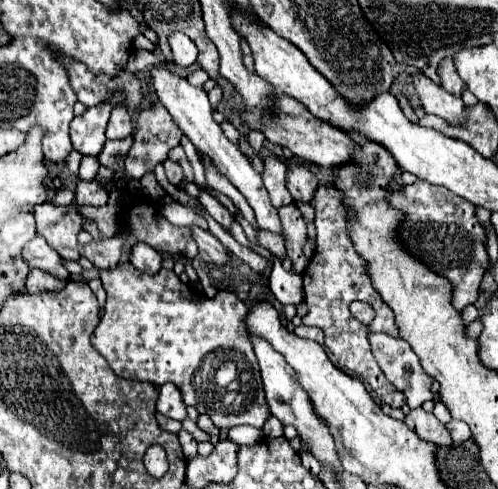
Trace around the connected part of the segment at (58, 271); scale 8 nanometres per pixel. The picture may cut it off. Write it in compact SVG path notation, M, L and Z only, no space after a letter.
M36 236L24 248L22 256L30 268L40 268L60 280L68 280L68 276L70 276L70 272L62 264L62 256L58 256L58 252L54 252L54 248L50 248L46 244L46 240L42 240L42 236Z

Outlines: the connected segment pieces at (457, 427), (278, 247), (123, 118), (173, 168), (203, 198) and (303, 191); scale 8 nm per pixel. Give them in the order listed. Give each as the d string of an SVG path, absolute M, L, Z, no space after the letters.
M450 420L448 424L446 424L446 428L450 430L450 434L452 434L452 440L458 444L458 442L464 442L464 440L468 440L470 438L470 430L468 430L468 426L464 424L464 422L458 422L458 420Z
M260 230L258 236L260 236L260 244L262 244L264 248L268 248L270 252L274 252L278 258L282 258L282 254L284 254L284 244L282 244L280 236L270 234L270 232L266 232L266 230Z
M122 104L114 106L108 128L106 128L106 138L108 140L124 140L128 136L132 136L134 128L132 128L132 120L130 114L126 112L126 108L122 108Z
M166 160L166 162L164 162L164 168L166 168L166 176L168 176L168 180L170 180L172 184L178 184L178 182L184 178L184 172L182 172L180 164L176 164L176 162L172 162L172 160Z
M200 190L200 196L198 196L198 202L208 210L208 214L222 226L222 228L230 228L230 222L232 222L232 216L230 216L230 212L212 196L212 194L208 194L206 190Z
M296 166L292 170L288 170L288 178L286 178L286 186L290 190L290 194L294 196L294 200L304 200L310 202L316 188L318 188L318 180L314 178L314 174L302 166Z

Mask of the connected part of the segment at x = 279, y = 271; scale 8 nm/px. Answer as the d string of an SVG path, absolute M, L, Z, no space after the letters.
M272 255L273 266L272 274L268 278L270 282L270 290L272 294L276 296L276 300L282 304L282 306L300 306L302 302L302 274L298 272L292 272L292 270L284 270L280 260Z

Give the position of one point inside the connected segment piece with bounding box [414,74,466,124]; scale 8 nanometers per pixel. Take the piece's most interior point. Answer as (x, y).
(436, 100)

